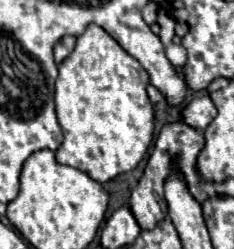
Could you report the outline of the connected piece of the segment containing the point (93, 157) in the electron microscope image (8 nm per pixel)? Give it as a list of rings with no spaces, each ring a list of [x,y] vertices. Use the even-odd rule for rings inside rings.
[[[88,25],[86,31],[78,37],[78,43],[76,43],[74,51],[64,59],[64,63],[58,69],[60,69],[60,75],[58,75],[58,81],[56,81],[56,115],[58,115],[58,123],[64,131],[64,141],[56,149],[56,161],[62,163],[62,165],[70,165],[70,167],[76,167],[76,169],[84,171],[86,175],[90,175],[98,183],[106,183],[106,181],[114,179],[116,175],[120,175],[120,173],[132,171],[144,159],[144,155],[148,151],[148,145],[152,143],[152,137],[154,137],[154,105],[152,105],[152,101],[146,93],[146,87],[148,87],[150,81],[148,81],[148,73],[144,71],[144,67],[140,67],[140,63],[134,57],[130,57],[102,27]]]

